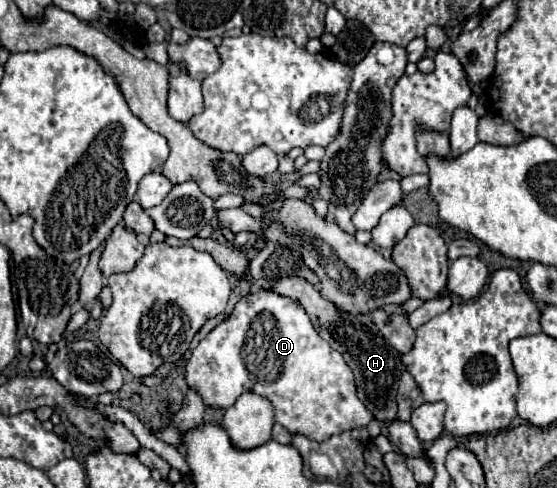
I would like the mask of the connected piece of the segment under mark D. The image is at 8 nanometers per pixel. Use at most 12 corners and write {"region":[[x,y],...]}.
{"region":[[249,293],[185,381],[213,409],[241,393],[327,441],[373,419],[299,301]]}

